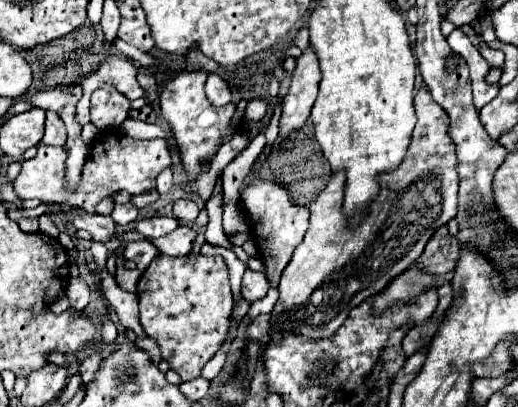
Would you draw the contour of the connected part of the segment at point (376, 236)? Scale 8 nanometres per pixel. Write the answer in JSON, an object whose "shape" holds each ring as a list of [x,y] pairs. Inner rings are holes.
{"shape":[[[429,90],[417,92],[415,112],[417,112],[417,124],[413,130],[409,150],[395,172],[381,176],[383,180],[379,180],[379,186],[381,186],[379,198],[375,198],[375,202],[369,208],[367,218],[359,224],[359,228],[349,228],[341,212],[343,182],[345,182],[343,174],[331,176],[325,190],[309,206],[311,210],[309,230],[303,242],[295,248],[291,262],[287,264],[279,280],[279,300],[271,312],[271,332],[269,332],[271,344],[281,344],[287,338],[287,334],[295,334],[303,338],[325,338],[337,332],[337,328],[345,322],[351,308],[359,306],[377,290],[383,290],[391,278],[395,278],[399,272],[403,272],[411,262],[415,262],[421,256],[431,234],[439,226],[455,218],[459,178],[455,170],[455,164],[457,164],[455,144],[447,134],[449,116],[437,102],[433,102]]]}

